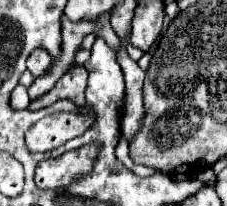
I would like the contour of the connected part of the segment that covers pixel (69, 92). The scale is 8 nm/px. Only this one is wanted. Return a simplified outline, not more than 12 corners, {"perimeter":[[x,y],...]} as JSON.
{"perimeter":[[76,69],[58,79],[48,95],[28,105],[36,109],[52,105],[58,99],[84,101],[86,71]]}

